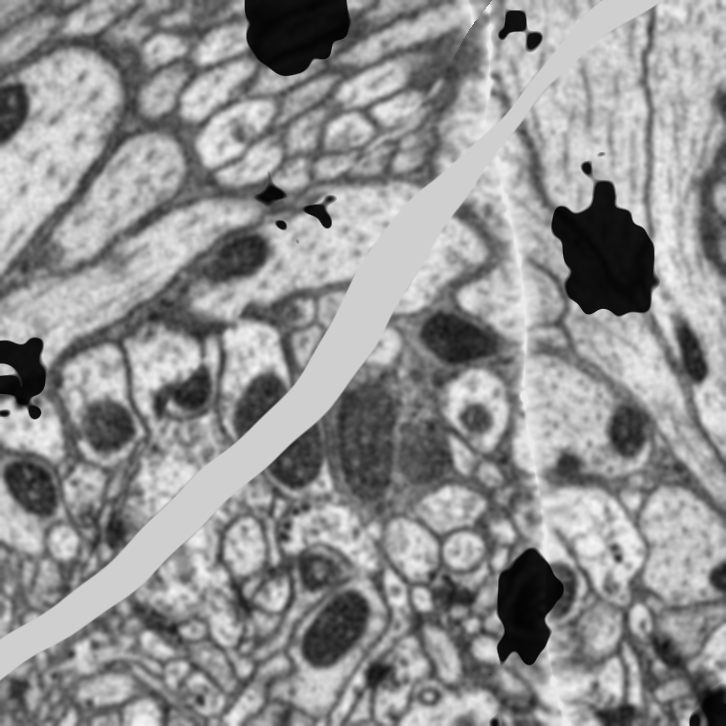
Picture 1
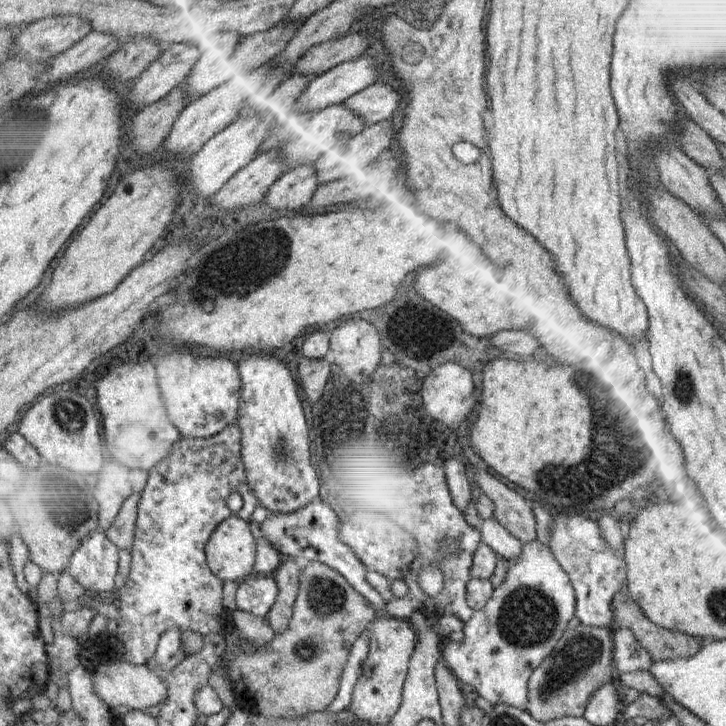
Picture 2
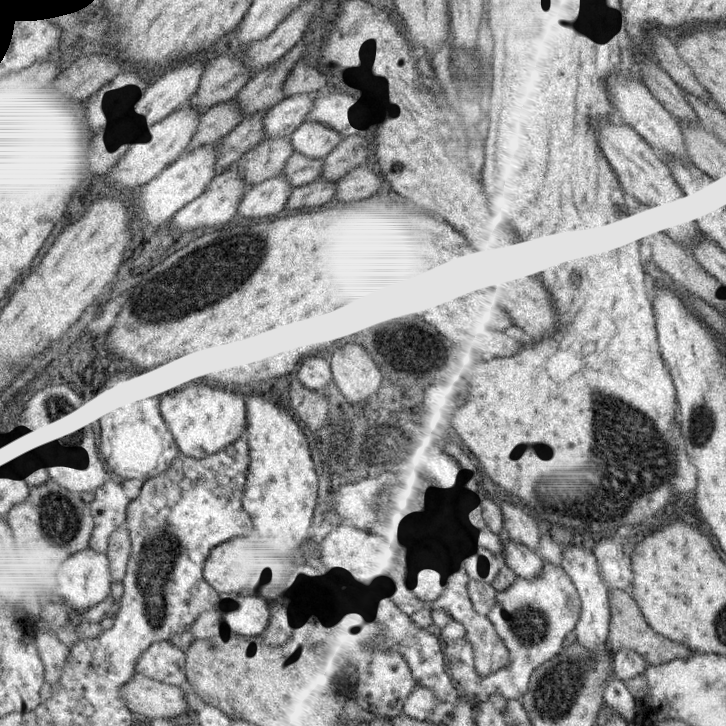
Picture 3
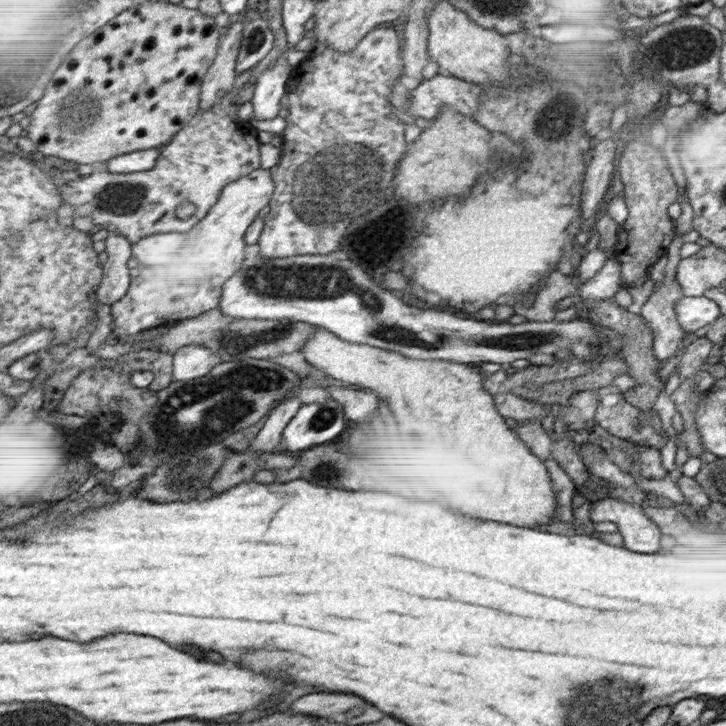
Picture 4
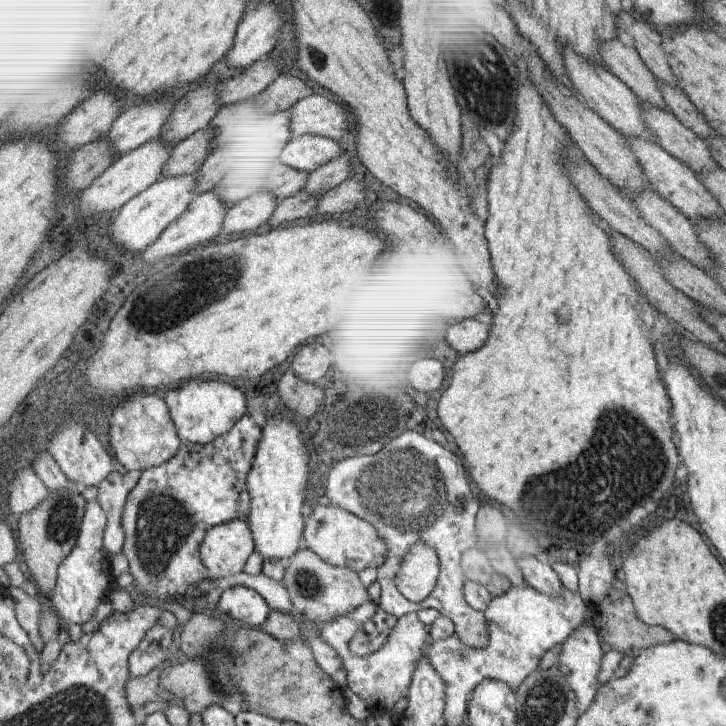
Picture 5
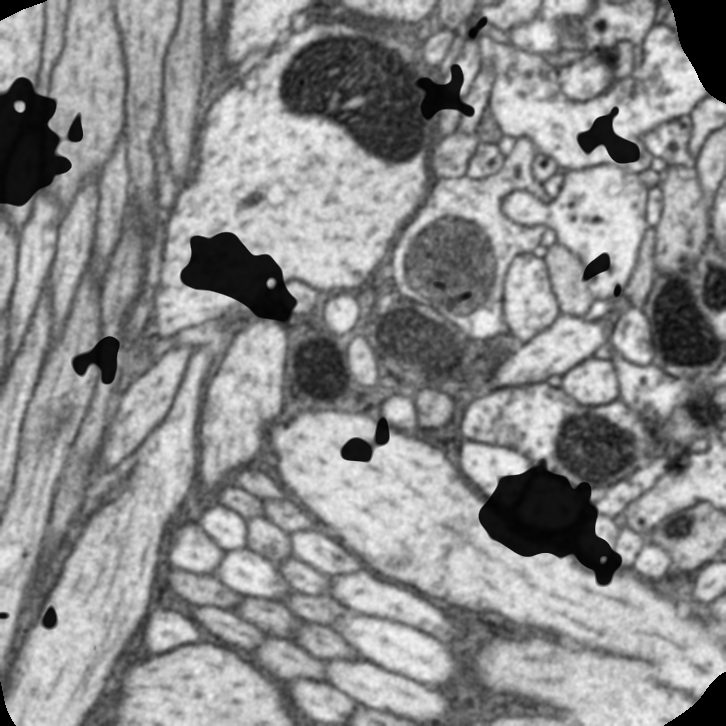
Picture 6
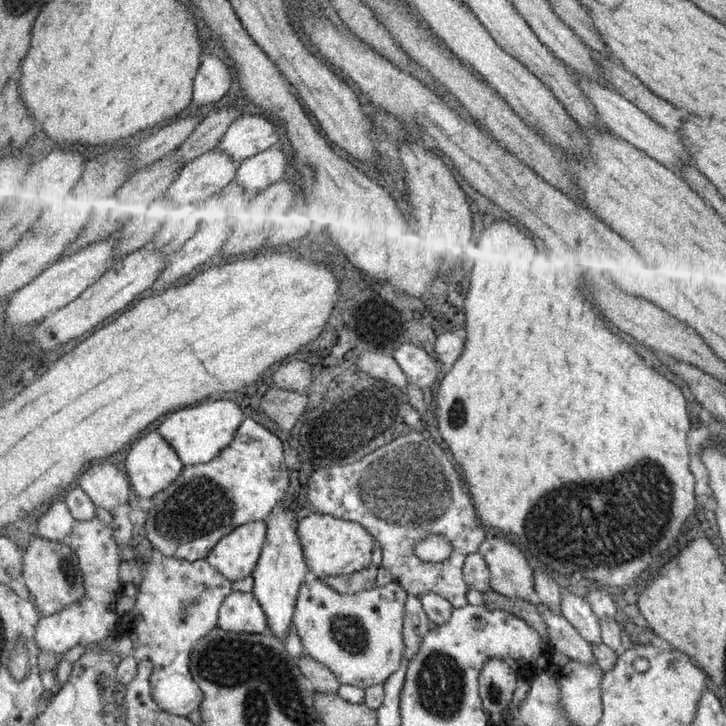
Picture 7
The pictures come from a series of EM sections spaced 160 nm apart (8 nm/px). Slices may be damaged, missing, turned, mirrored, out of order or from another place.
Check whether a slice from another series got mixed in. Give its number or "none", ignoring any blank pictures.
4

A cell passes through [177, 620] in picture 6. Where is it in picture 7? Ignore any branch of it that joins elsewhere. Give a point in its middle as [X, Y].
[215, 80]

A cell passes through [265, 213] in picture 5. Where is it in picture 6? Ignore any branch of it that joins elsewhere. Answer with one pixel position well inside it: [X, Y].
[327, 554]

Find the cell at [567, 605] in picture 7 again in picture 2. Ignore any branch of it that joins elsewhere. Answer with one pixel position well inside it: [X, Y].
[493, 532]

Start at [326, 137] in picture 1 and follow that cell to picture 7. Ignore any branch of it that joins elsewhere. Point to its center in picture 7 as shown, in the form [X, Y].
[268, 167]

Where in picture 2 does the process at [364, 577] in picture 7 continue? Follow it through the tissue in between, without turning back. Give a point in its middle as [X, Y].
[300, 674]

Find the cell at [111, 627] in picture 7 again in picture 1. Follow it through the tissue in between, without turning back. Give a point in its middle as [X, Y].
[64, 543]

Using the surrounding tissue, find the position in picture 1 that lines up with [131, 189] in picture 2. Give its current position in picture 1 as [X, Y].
[102, 187]

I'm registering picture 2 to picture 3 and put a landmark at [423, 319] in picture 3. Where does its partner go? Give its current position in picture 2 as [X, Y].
[426, 303]

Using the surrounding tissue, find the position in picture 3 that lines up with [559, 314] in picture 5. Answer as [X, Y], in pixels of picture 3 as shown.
[567, 321]

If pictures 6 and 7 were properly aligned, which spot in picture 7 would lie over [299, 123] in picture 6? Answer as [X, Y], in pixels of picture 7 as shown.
[609, 433]

